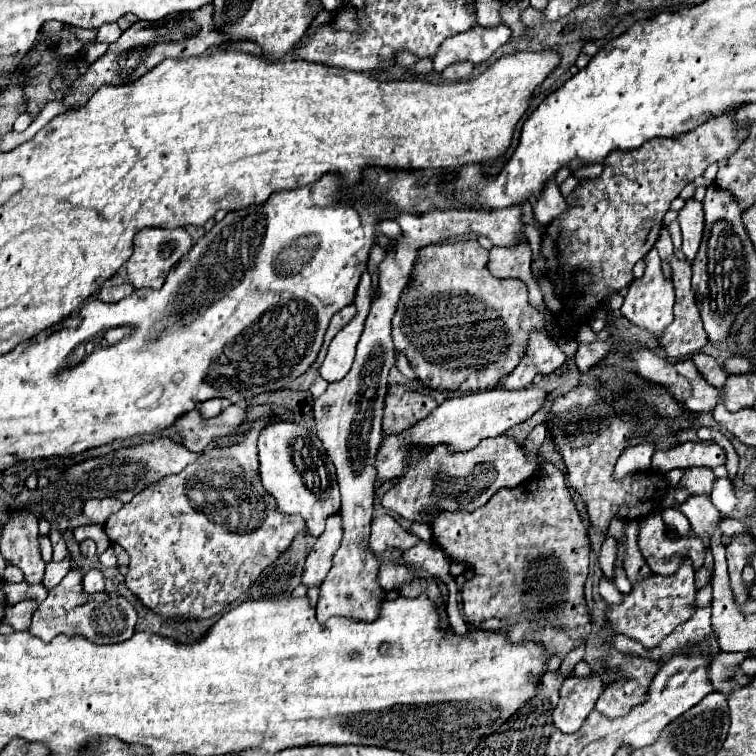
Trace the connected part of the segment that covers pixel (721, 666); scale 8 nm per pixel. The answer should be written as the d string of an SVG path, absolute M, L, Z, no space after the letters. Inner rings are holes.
M719 652L710 666L710 680L715 689L728 696L735 684L745 686L751 678L746 676L740 669L739 664L749 657L748 652ZM735 679L736 681L728 681Z

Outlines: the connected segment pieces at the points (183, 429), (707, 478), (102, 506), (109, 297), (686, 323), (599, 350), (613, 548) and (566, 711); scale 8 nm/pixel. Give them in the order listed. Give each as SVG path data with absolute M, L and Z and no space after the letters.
M231 404L213 420L203 420L199 410L187 412L175 422L175 426L179 428L179 436L183 438L187 450L203 452L215 440L221 444L235 440L235 436L239 434L237 430L243 422L245 422L245 410Z
M687 468L685 476L679 484L697 496L697 494L711 494L713 482L715 482L715 476L713 476L711 468Z
M101 498L101 500L85 500L83 502L83 514L91 518L93 524L105 524L107 518L117 512L123 506L123 502L115 498Z
M125 282L125 284L121 284L121 286L103 286L101 288L101 292L99 292L99 300L101 302L119 302L119 300L123 300L123 298L127 298L131 292L133 292L135 288L129 284L129 282Z
M667 228L661 230L661 236L654 245L659 252L661 260L668 262L671 267L671 277L675 284L675 292L677 292L677 300L675 300L675 320L663 330L663 336L659 336L657 346L661 350L667 352L667 356L671 360L685 360L683 356L691 356L693 352L701 350L709 340L707 340L707 332L703 330L701 324L701 316L699 316L699 306L697 300L693 296L693 288L691 288L691 262L687 260L677 260L673 254L673 243Z
M611 340L605 342L593 342L593 344L579 344L577 356L575 356L575 364L579 368L579 372L589 372L595 364L599 364L613 348Z
M611 536L605 538L599 562L601 562L603 576L613 582L615 580L615 564L617 564L617 542L615 542L615 538L611 538Z
M599 674L587 678L569 676L561 686L561 700L553 710L553 726L559 732L575 732L595 708L603 690L605 684Z

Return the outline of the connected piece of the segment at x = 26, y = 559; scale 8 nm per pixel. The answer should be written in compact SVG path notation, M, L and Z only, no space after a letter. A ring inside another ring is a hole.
M15 512L3 528L1 554L5 562L17 566L25 574L27 584L41 584L45 562L39 552L39 520L29 512Z

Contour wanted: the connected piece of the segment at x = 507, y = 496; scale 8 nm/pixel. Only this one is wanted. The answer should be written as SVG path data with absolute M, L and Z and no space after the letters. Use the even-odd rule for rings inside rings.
M545 462L541 478L527 482L527 486L503 488L503 492L497 492L473 514L439 512L431 530L433 544L437 544L451 560L473 566L473 580L467 590L463 590L463 604L483 604L483 630L505 628L513 642L533 640L543 644L549 654L561 658L589 638L591 618L583 594L589 574L589 538L571 500L571 492L565 486L565 478L553 464Z

